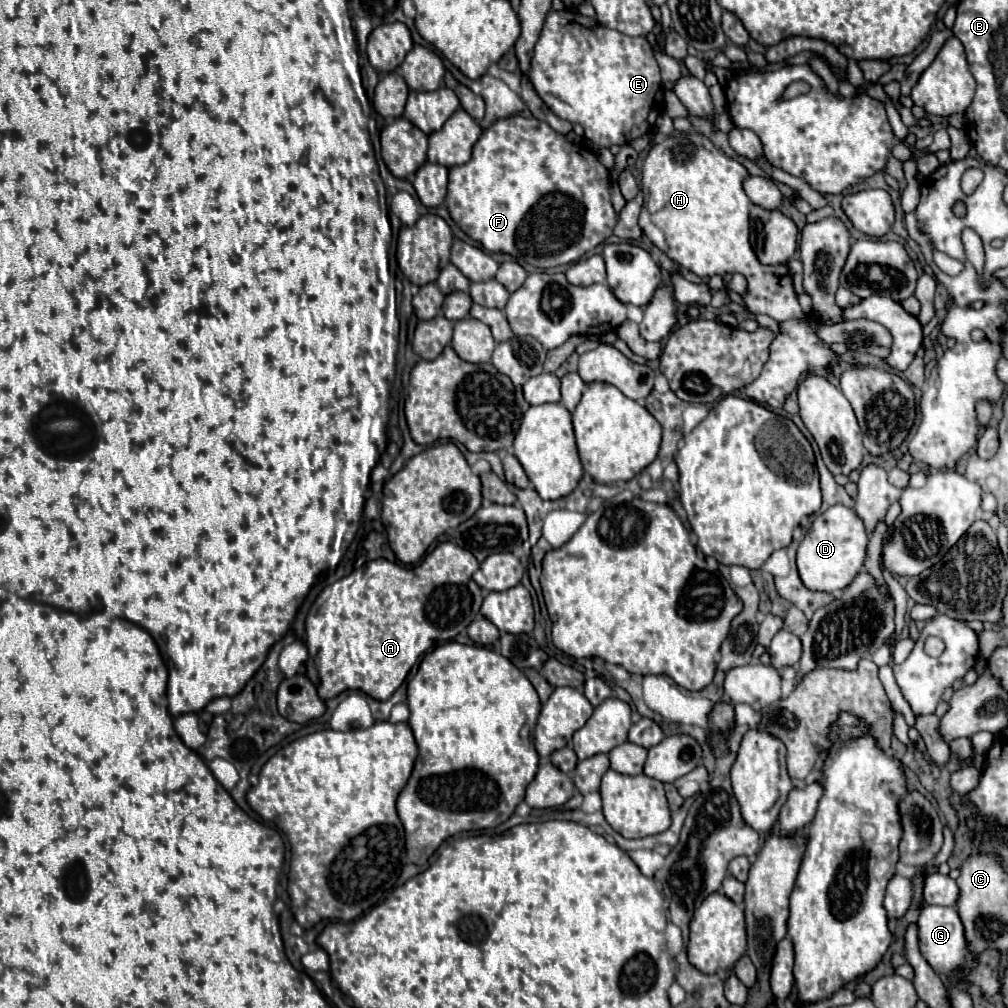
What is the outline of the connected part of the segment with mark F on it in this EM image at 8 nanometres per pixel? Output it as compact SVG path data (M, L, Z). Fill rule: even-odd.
M510 116L510 118L502 118L498 122L494 122L488 130L482 132L480 140L474 144L472 150L472 160L462 164L462 166L452 166L450 174L448 174L448 196L446 196L446 206L448 212L452 216L452 220L478 244L482 244L484 250L488 252L506 252L512 258L516 258L520 264L530 264L534 268L554 268L554 266L562 266L562 264L572 264L578 262L584 254L588 254L590 250L594 250L598 244L602 244L608 236L612 236L612 230L616 226L618 214L614 212L612 204L610 204L610 174L608 170L598 162L596 154L590 152L590 166L588 166L588 158L584 156L582 148L578 144L570 144L562 134L558 134L556 130L552 130L546 122L536 120L536 118L524 118L524 116Z

